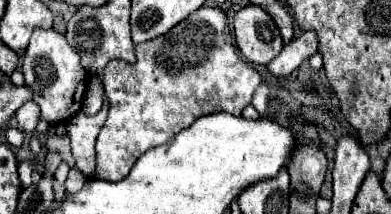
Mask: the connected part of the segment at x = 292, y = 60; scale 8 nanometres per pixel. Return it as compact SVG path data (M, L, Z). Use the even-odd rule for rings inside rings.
M304 32L300 38L288 42L282 52L268 64L268 72L276 78L288 78L306 58L318 52L316 32Z

